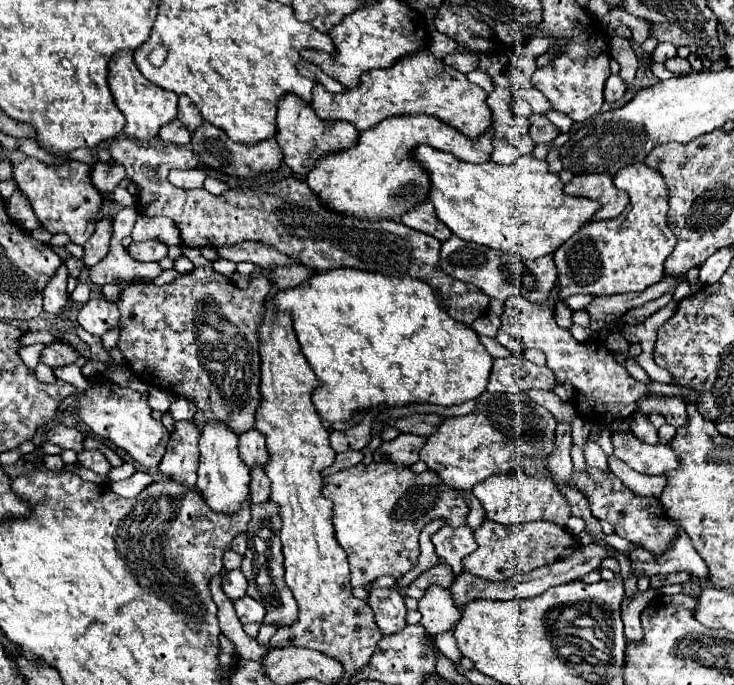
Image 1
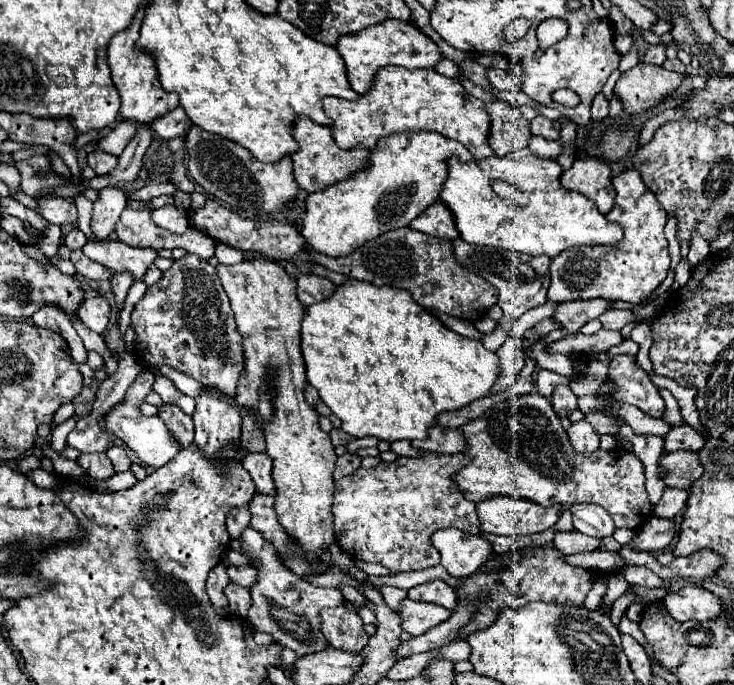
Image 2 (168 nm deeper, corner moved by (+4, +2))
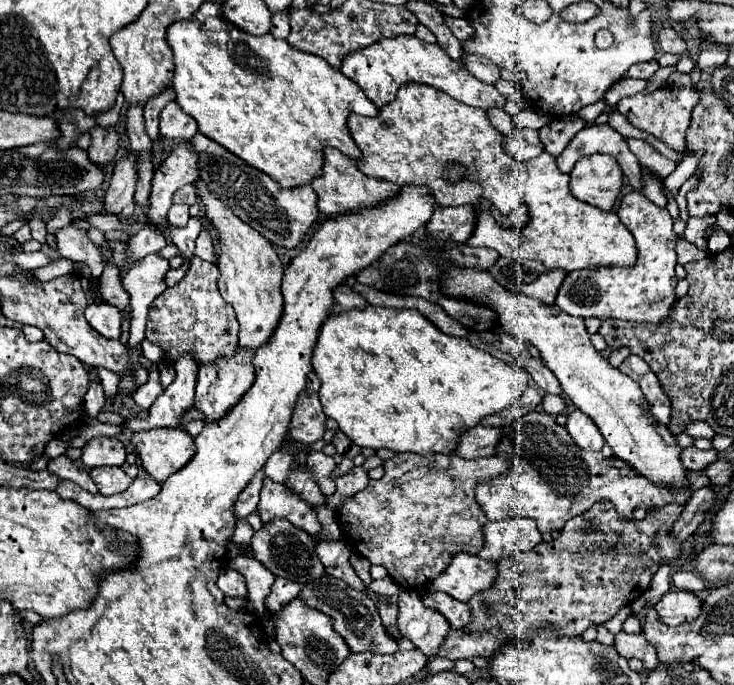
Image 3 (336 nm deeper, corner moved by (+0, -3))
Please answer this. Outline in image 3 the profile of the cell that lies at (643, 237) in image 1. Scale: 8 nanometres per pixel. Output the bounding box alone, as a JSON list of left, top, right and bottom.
[557,192,677,324]

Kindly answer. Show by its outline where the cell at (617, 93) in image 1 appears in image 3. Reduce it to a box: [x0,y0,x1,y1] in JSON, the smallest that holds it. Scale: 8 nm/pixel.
[557,124,643,194]

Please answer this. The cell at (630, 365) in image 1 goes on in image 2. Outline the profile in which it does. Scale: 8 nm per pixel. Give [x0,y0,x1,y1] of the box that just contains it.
[657,387,684,425]

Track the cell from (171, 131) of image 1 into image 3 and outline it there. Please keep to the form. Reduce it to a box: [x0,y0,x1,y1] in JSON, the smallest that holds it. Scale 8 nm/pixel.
[159,102,197,142]

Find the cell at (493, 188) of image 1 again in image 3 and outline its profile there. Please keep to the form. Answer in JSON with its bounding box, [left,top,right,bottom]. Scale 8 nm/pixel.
[467,154,637,272]

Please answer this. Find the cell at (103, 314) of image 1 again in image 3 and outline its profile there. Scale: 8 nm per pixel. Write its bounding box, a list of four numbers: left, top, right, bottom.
[85,304,121,338]

